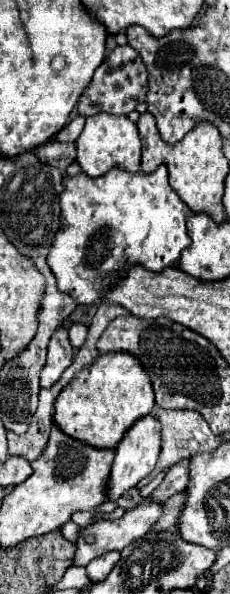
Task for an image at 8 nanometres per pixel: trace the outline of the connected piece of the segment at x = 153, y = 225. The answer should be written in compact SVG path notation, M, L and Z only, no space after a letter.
M158 166L158 170L152 174L130 174L114 168L100 178L88 178L84 174L74 178L66 176L64 192L60 194L60 214L62 224L50 246L46 262L56 276L58 288L84 306L98 304L104 298L104 278L128 272L136 264L150 272L162 272L164 268L178 262L182 250L190 246L186 232L186 218L190 216L190 210L168 184L166 166Z

